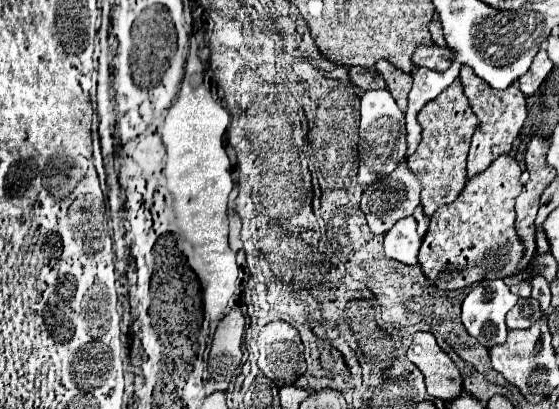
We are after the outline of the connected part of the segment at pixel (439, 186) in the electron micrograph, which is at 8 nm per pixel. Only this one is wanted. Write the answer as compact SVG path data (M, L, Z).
M456 78L456 82L452 82L438 98L420 110L418 122L422 122L422 142L406 162L424 186L420 206L424 216L430 218L438 206L452 204L466 186L466 156L470 138L478 126L478 118L470 110L468 98L462 92L462 84Z

